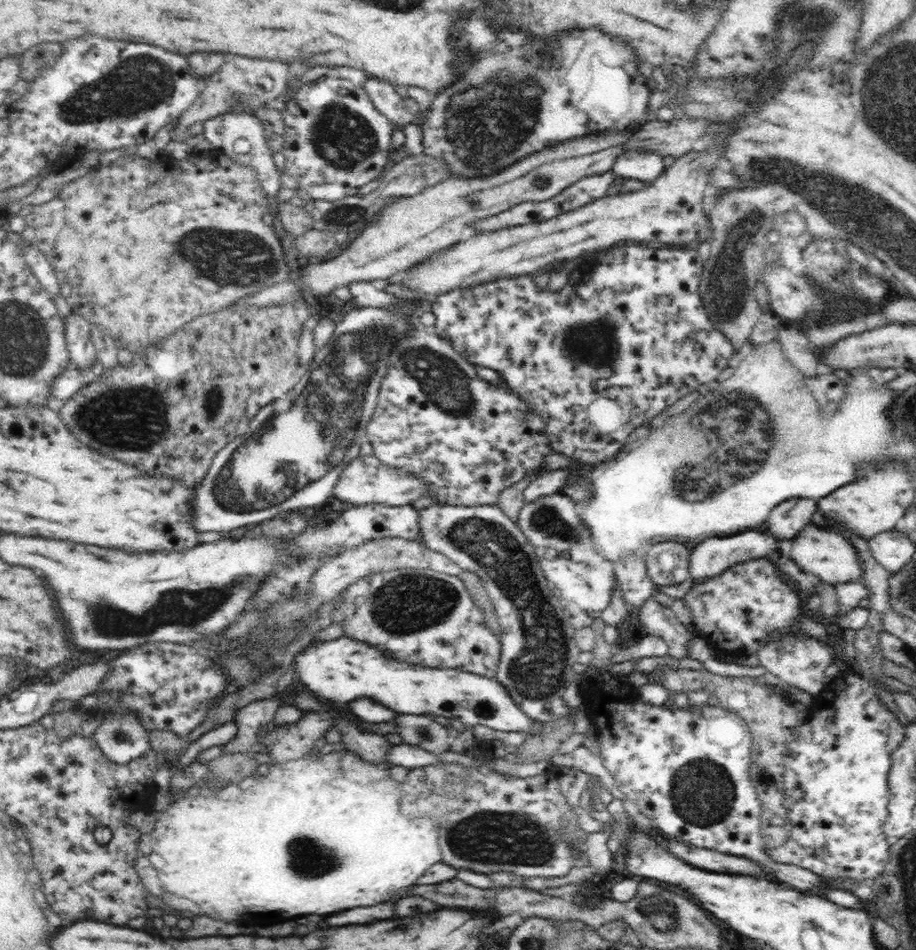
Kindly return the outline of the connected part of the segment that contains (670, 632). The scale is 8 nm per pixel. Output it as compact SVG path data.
M648 598L638 609L640 618L639 636L648 635L661 637L668 645L668 655L676 660L687 657L688 647L697 633L691 632L688 625L679 622L670 607L658 604L653 598Z

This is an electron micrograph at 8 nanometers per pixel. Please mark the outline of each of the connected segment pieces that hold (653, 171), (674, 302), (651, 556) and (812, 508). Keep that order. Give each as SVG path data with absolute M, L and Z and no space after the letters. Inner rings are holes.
M624 152L616 158L612 170L616 176L624 178L634 178L634 180L646 180L650 184L665 172L664 160L662 156L654 152Z
M619 244L609 249L600 250L596 256L588 258L584 264L571 270L564 288L553 292L538 289L529 275L500 278L494 282L485 282L474 287L452 289L433 298L430 310L436 317L433 331L442 338L449 340L456 352L459 352L472 364L496 370L501 376L503 388L506 388L522 400L526 401L538 415L543 418L546 434L549 436L552 450L565 454L573 460L593 467L613 462L625 451L624 444L628 436L644 422L650 422L658 412L666 406L674 404L686 394L704 389L706 382L717 381L718 376L728 367L728 360L735 353L732 343L710 322L707 312L703 309L701 296L697 293L701 282L703 266L702 256L694 246L666 246L636 244ZM554 352L566 352L570 362L554 362Z
M660 541L645 554L647 573L658 586L679 585L690 578L691 547L680 541Z
M798 497L784 499L770 511L766 528L774 539L793 539L808 523L818 518L818 505L814 499Z

